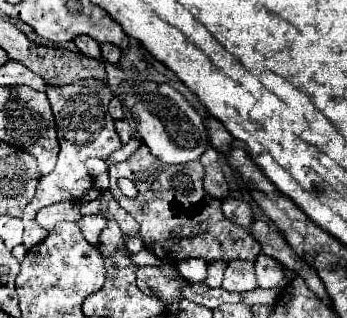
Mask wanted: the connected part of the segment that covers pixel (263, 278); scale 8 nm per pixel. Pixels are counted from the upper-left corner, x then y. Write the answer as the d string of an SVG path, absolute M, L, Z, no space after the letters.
M263 252L255 260L255 274L257 274L257 282L261 288L281 288L287 284L285 268L275 258Z

